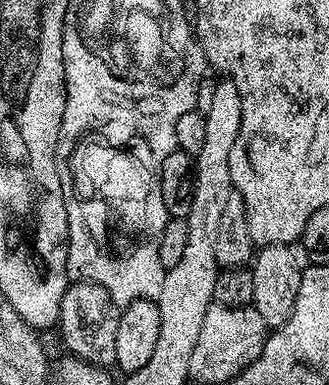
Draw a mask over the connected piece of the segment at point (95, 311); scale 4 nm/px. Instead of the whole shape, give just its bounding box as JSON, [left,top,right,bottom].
[57,282,120,366]

